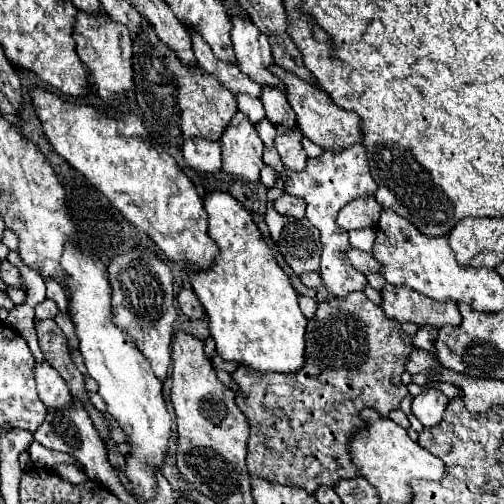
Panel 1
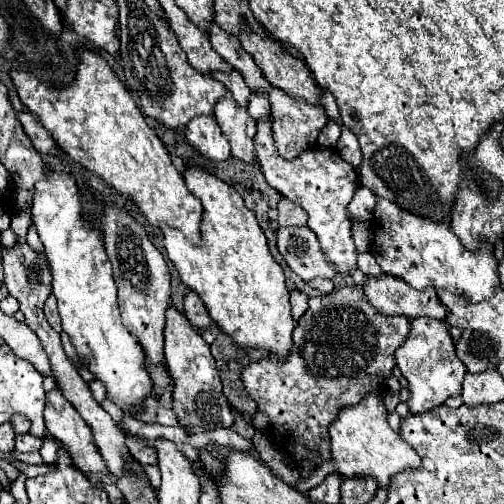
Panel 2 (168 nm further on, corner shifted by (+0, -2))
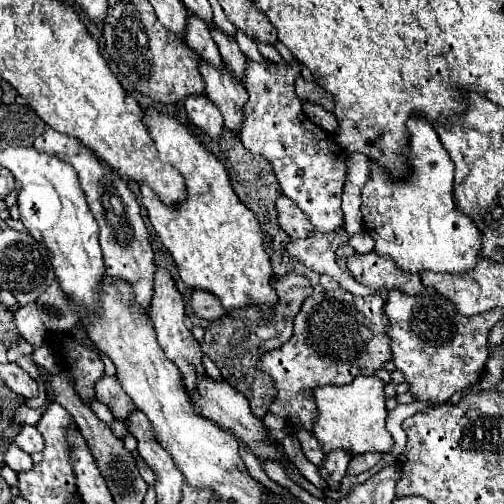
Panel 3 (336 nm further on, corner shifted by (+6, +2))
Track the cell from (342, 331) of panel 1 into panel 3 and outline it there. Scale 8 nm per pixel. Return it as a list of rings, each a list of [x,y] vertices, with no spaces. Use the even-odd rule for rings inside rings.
[[[336,288],[330,292],[314,292],[302,306],[302,312],[296,316],[296,328],[292,338],[278,350],[266,352],[260,360],[260,370],[268,372],[274,382],[278,396],[270,406],[270,412],[274,416],[280,416],[284,420],[290,420],[290,426],[298,430],[300,426],[312,432],[312,420],[316,416],[316,406],[312,402],[312,390],[318,386],[334,384],[344,386],[350,384],[358,374],[374,374],[376,370],[384,368],[384,364],[390,360],[390,342],[386,334],[388,318],[384,314],[384,300],[382,296],[366,296],[356,298],[344,288]]]

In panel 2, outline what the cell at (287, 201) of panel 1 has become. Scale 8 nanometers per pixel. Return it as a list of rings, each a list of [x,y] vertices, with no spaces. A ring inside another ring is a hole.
[[[282,198],[278,202],[278,224],[280,226],[304,226],[306,224],[306,212],[294,204],[288,198]]]

